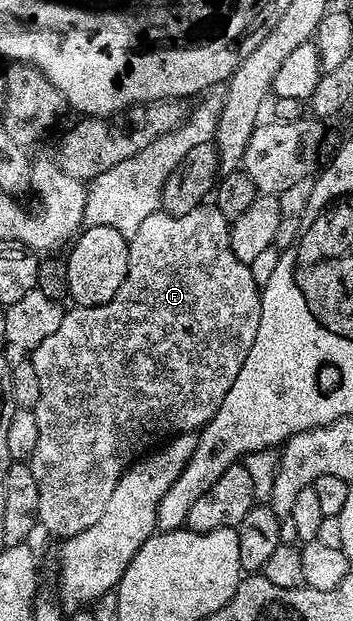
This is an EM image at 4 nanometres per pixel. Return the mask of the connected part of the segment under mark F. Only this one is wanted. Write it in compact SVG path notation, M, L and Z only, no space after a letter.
M213 204L198 206L193 208L193 212L184 214L156 212L145 216L137 232L130 235L127 255L129 264L125 280L121 288L117 288L117 296L100 306L75 306L68 309L61 324L57 324L57 332L53 332L53 336L45 336L45 340L41 340L29 354L33 372L37 372L37 380L41 384L41 396L34 409L37 416L37 448L29 459L29 465L33 476L37 476L42 529L56 534L59 540L77 536L101 520L113 496L113 488L117 488L121 476L132 462L146 455L156 444L172 436L202 431L207 422L213 420L221 408L221 400L229 396L229 388L233 388L237 372L241 372L241 364L245 364L245 356L249 356L249 348L253 348L253 340L257 340L257 324L261 324L261 287L253 280L250 265L233 256L229 219Z

